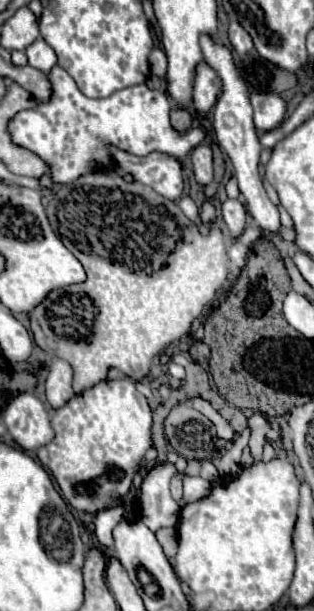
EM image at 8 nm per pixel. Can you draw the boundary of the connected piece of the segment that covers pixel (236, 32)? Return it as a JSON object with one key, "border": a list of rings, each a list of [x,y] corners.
{"border":[[[231,21],[231,23],[229,23],[229,39],[231,39],[233,49],[235,49],[239,55],[249,52],[254,47],[251,36],[237,21]]]}

